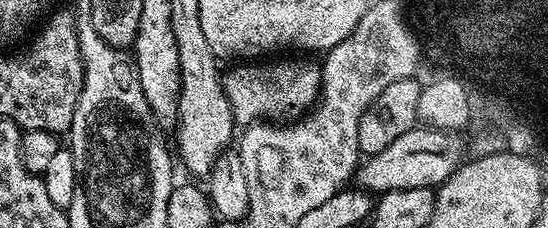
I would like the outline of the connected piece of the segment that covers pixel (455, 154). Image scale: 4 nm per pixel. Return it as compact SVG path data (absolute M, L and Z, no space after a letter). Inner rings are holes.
M429 127L409 129L400 139L394 140L384 151L369 154L356 170L356 181L361 188L374 195L393 189L424 187L434 189L443 185L458 170L464 160L462 141L457 132Z

